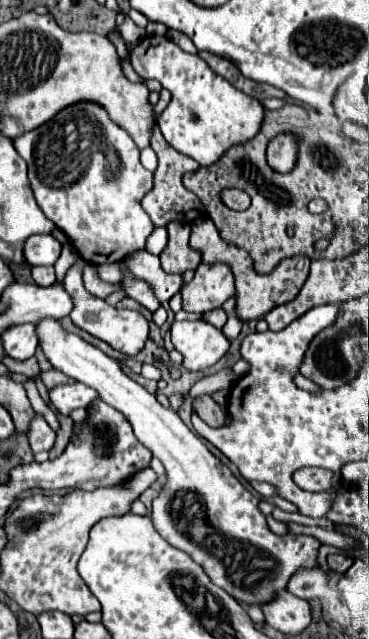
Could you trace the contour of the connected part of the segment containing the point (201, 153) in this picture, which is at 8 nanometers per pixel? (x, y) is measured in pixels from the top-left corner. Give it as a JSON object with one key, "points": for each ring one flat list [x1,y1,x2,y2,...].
{"points":[[147,35,131,49,129,59,139,77,155,79,171,93,171,103,159,117,159,129,173,149,195,159,199,165,209,167,227,147,257,135,265,111,263,105,213,73,199,55,185,53,167,37]]}

